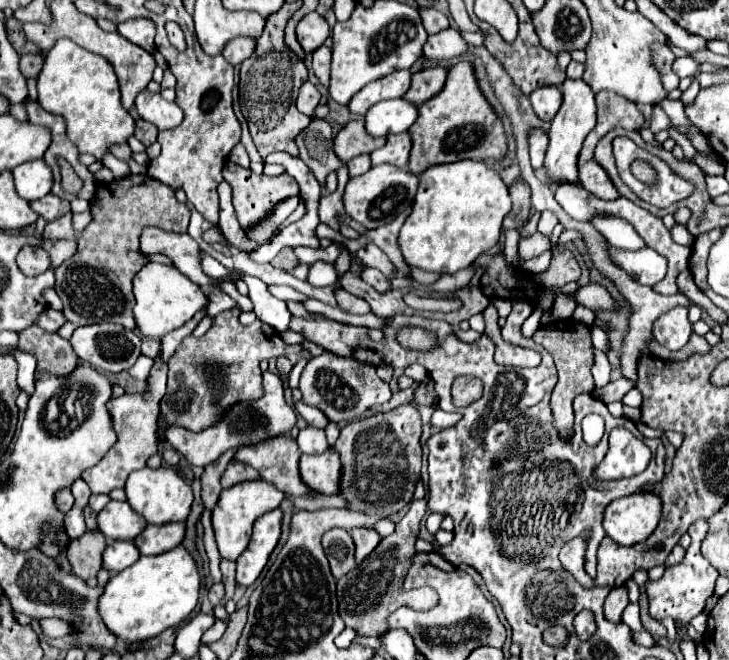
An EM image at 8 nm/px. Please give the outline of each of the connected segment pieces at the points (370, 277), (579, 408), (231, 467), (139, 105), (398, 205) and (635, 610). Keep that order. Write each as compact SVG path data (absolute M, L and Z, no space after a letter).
M365 267L361 271L361 279L365 279L365 283L373 285L377 291L387 291L387 287L391 287L387 277L379 269L373 269L373 267Z
M579 395L575 401L573 401L573 409L575 409L575 417L585 417L587 413L597 413L605 419L605 425L607 427L617 427L617 425L629 425L629 429L633 431L635 425L631 419L615 419L609 411L607 411L607 405L599 399L595 399L593 395Z
M231 459L225 473L221 475L221 485L223 487L231 487L235 483L241 483L241 481L253 481L253 479L259 479L259 473L247 465L247 463L241 463L237 459Z
M149 89L137 95L135 109L141 119L157 125L159 131L175 127L183 119L183 111L177 103L169 103L159 93L151 93Z
M377 165L371 167L361 177L351 177L345 189L345 213L361 223L367 229L377 229L381 225L391 223L415 197L417 193L417 177L395 165Z
M629 603L622 613L622 621L629 625L633 631L643 631L643 625L640 620L640 607L638 603Z

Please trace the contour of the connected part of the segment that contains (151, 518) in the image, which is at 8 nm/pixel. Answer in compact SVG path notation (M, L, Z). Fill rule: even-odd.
M161 465L159 469L151 469L151 467L143 467L137 469L129 475L127 485L127 501L131 503L131 507L141 513L147 523L153 525L163 525L163 523L171 523L171 521L185 521L193 503L193 491L191 485L183 479L183 475L169 467L169 465Z

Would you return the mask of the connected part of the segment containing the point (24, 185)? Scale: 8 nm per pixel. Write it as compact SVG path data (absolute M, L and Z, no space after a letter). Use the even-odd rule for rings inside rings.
M45 159L25 161L23 165L13 169L13 177L17 193L27 201L47 195L53 187L53 173Z

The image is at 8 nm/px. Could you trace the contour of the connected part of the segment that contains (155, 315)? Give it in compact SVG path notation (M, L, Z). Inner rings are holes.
M147 263L135 279L133 279L133 295L135 295L135 321L139 331L145 337L161 339L163 335L171 333L173 329L179 329L185 321L189 321L201 307L207 305L207 297L201 293L201 289L185 277L177 267L167 267L161 263Z

